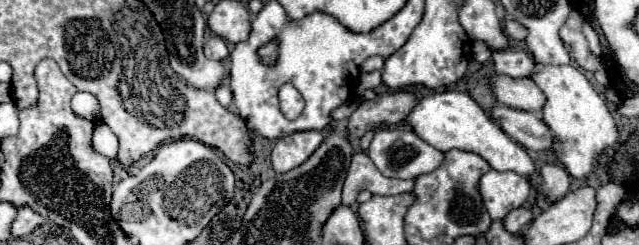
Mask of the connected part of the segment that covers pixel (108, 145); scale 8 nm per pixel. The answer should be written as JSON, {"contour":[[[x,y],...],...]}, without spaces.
{"contour":[[[97,123],[95,131],[93,131],[93,147],[95,147],[95,151],[99,151],[101,155],[105,155],[109,159],[117,157],[119,141],[113,135],[113,131],[109,131],[109,127],[105,127],[105,123]]]}

